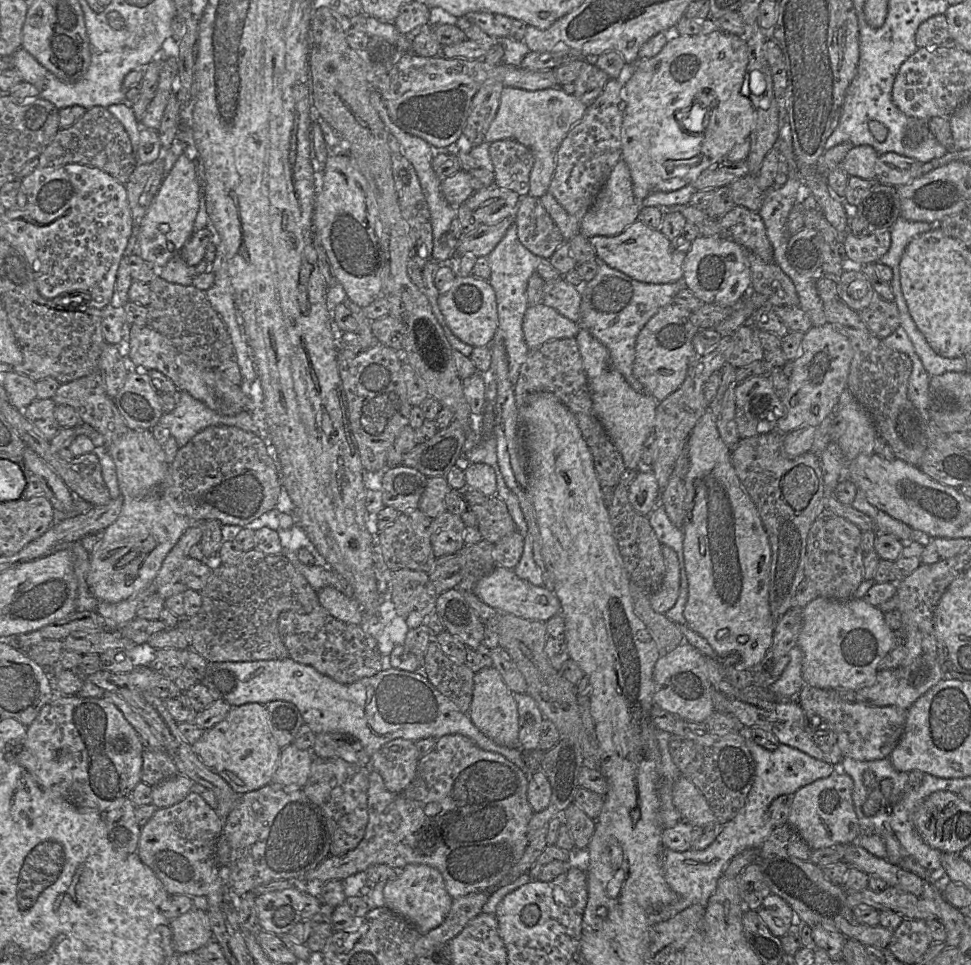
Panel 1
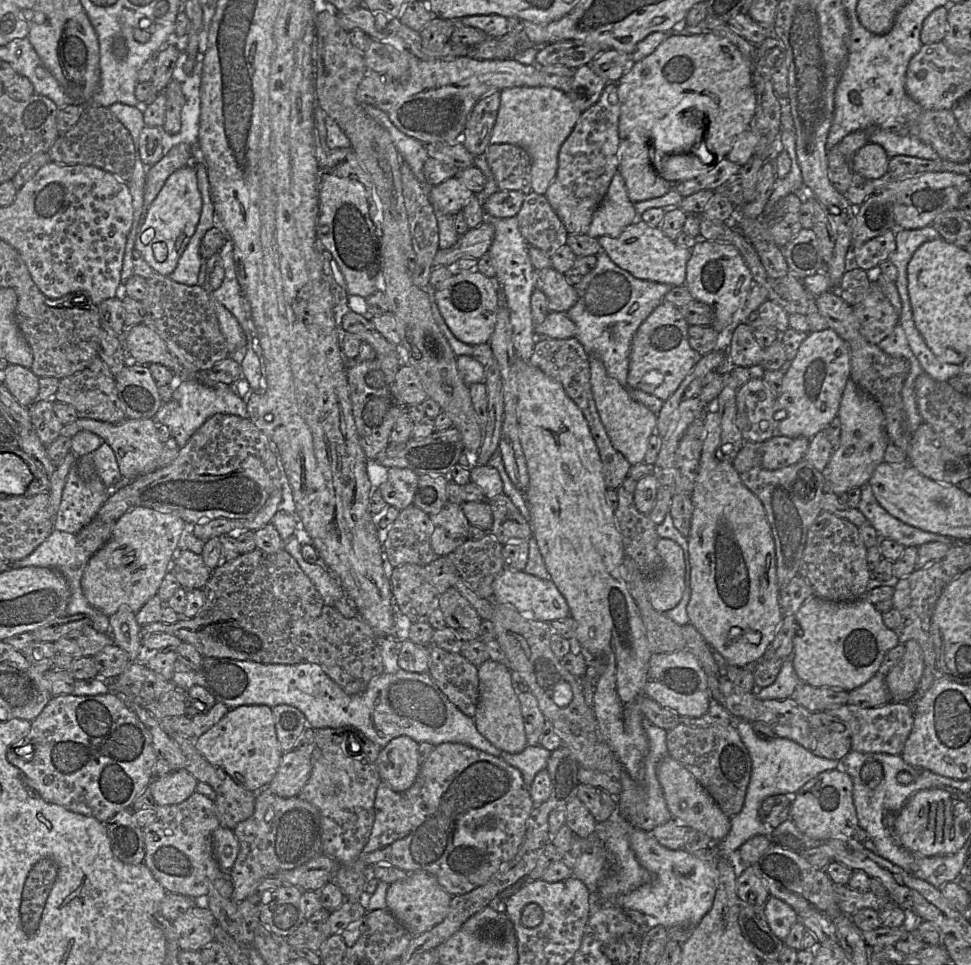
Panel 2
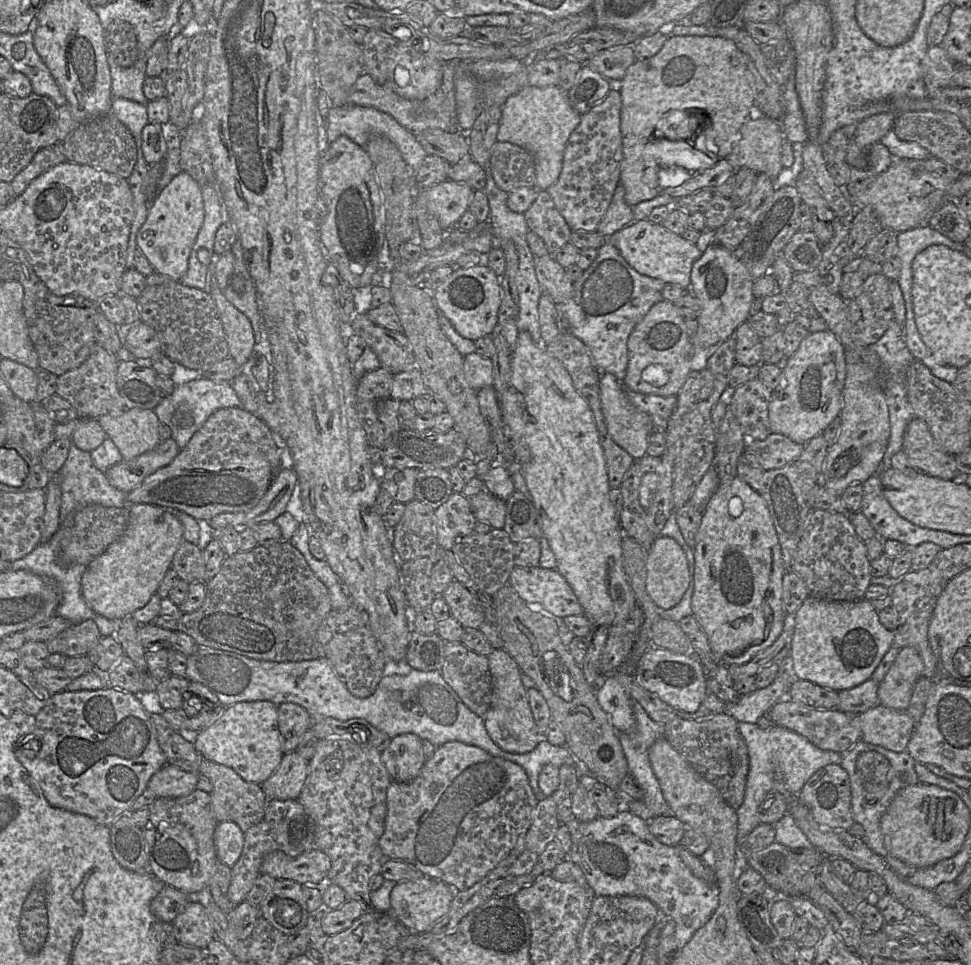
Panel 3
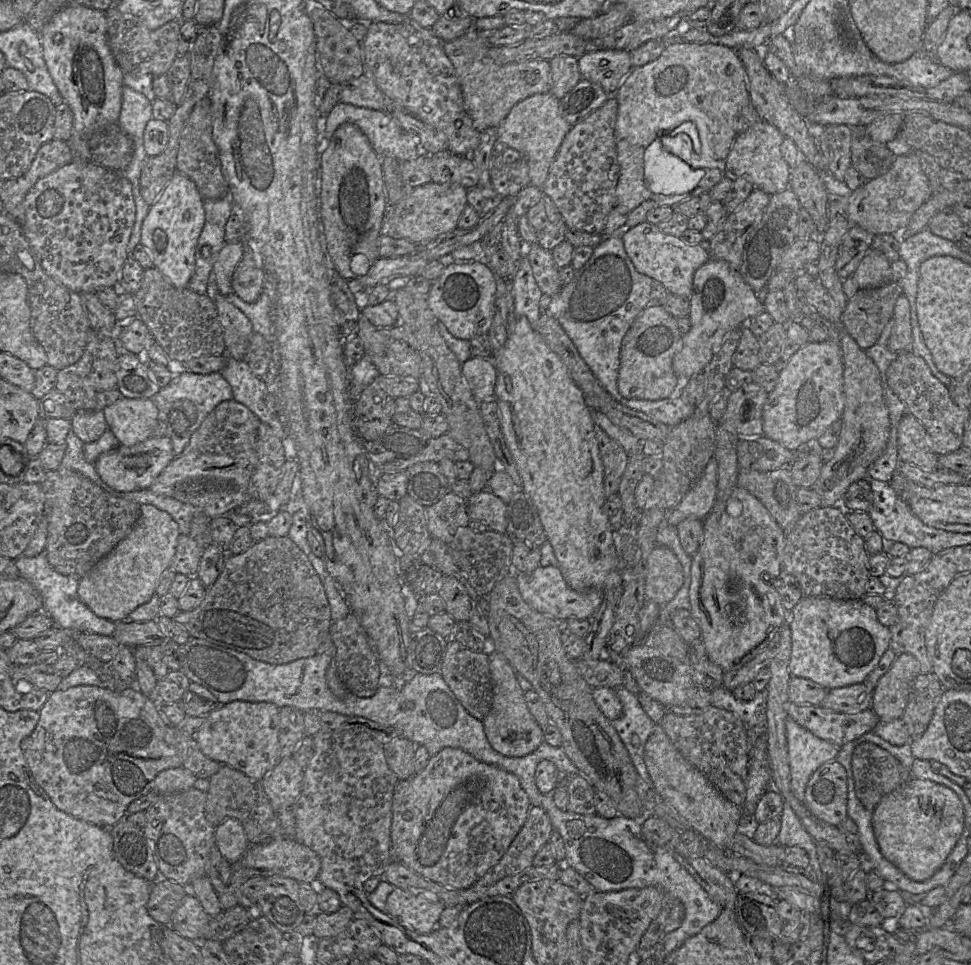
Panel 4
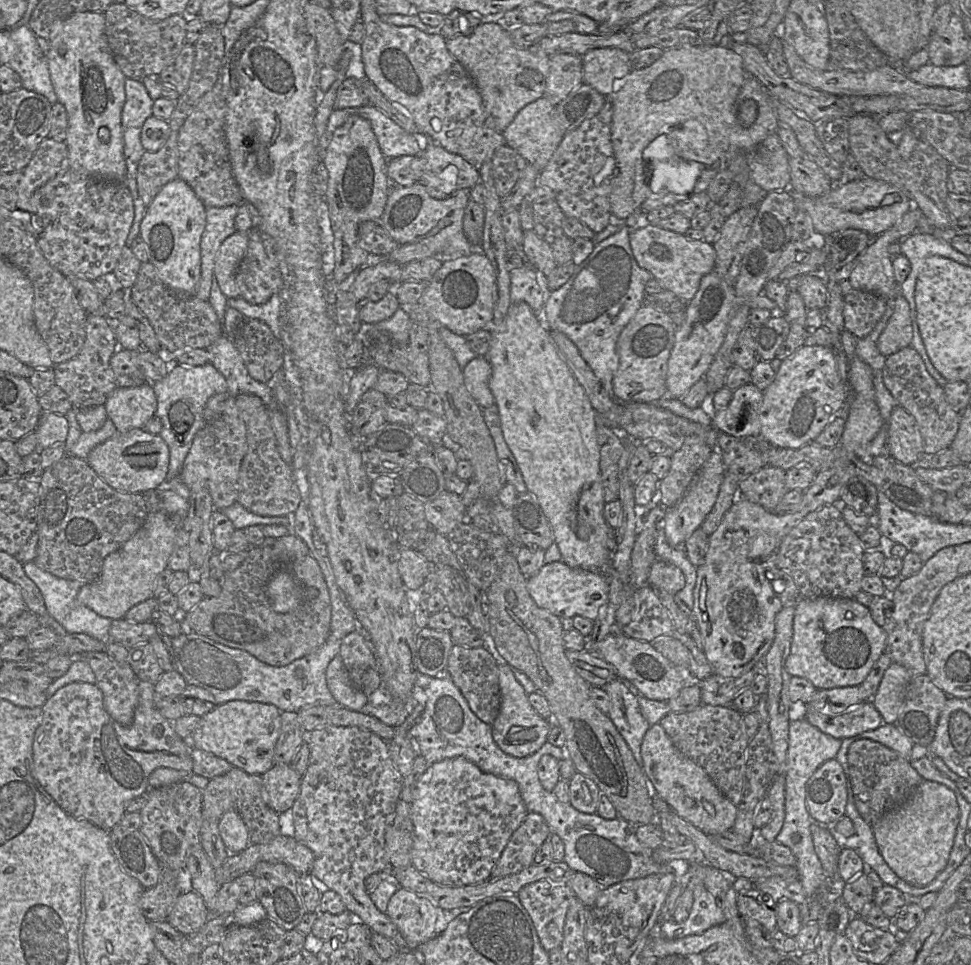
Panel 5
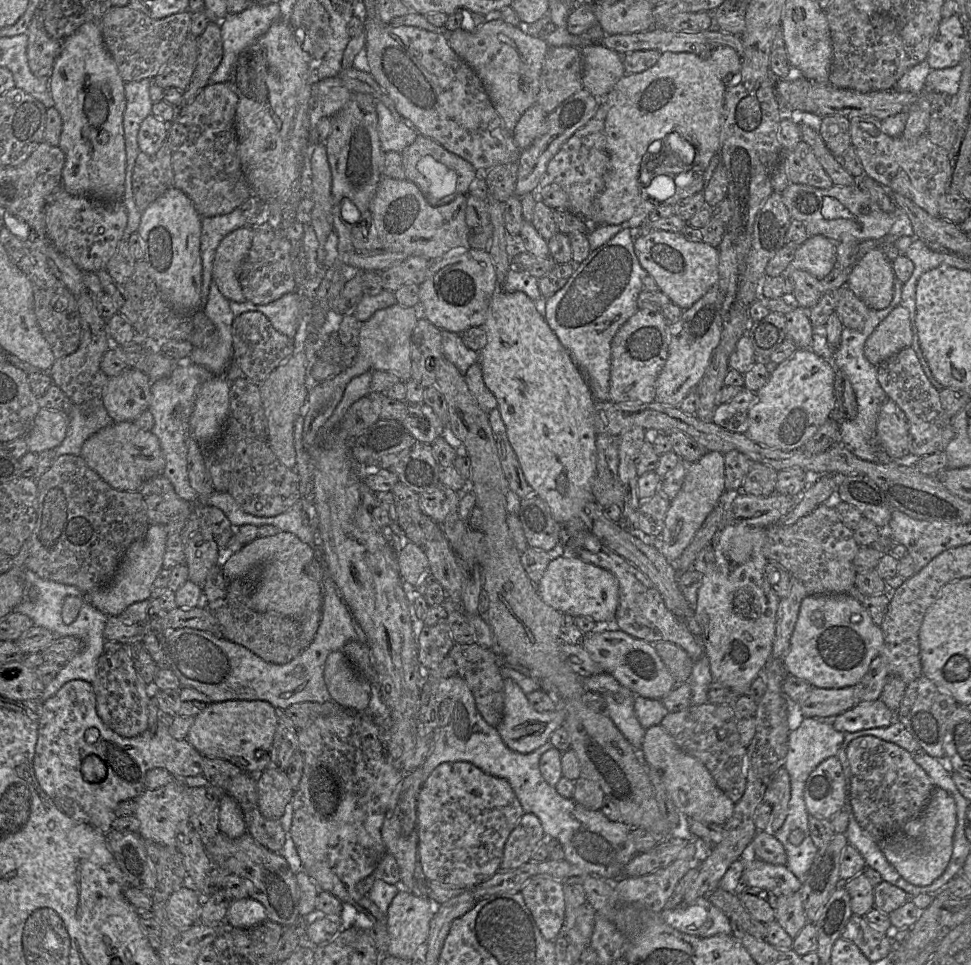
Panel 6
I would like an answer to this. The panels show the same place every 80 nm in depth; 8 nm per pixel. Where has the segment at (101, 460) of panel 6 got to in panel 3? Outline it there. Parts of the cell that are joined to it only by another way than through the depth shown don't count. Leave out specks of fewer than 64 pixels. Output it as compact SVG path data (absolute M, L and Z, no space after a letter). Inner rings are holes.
M170 437L161 441L153 450L130 460L123 459L110 467L105 475L112 486L128 493L140 486L148 475L171 463L179 451L177 443Z

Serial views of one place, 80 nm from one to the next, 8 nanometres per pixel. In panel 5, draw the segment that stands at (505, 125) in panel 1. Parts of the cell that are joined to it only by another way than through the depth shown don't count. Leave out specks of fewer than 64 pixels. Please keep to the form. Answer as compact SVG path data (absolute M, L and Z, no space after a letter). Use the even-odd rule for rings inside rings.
M543 96L523 107L502 135L506 145L518 152L540 173L549 163L566 133L557 121L556 105Z

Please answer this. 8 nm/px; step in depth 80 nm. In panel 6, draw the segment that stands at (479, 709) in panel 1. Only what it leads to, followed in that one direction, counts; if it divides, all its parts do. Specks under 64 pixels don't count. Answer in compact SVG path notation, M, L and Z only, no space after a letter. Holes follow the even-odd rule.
M504 679L503 715L496 728L504 743L511 750L526 754L538 749L549 741L553 731L564 724L565 718L564 707L549 712L538 712L531 706L527 696L514 680Z

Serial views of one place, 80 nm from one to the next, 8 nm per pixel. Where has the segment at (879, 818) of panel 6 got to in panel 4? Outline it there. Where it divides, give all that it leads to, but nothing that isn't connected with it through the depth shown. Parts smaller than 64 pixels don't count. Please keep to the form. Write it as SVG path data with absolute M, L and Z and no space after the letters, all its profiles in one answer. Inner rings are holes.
M872 742L854 749L851 764L857 798L868 810L874 811L886 795L913 777L911 770Z

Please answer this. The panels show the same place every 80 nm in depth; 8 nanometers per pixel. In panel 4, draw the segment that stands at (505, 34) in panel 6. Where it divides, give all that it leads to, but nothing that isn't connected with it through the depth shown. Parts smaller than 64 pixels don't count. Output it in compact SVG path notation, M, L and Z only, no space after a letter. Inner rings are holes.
M473 28L464 35L443 43L461 86L465 110L479 132L489 127L498 128L518 102L534 94L550 92L550 61L533 59L497 64L487 55L490 34L491 30Z

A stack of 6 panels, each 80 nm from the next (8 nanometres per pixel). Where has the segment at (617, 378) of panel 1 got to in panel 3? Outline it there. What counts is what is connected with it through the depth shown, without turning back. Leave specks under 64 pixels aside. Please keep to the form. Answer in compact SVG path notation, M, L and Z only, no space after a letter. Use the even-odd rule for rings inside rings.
M601 373L599 380L600 402L607 431L613 441L624 449L635 461L644 457L649 437L653 432L653 418L631 404L625 395L623 385L610 373Z

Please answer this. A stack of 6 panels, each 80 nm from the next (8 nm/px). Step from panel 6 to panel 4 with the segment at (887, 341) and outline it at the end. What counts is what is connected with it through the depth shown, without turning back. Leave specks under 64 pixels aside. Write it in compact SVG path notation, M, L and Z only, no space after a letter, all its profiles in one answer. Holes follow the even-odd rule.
M901 294L896 300L893 318L895 324L888 340L889 349L895 352L911 351L910 304L904 294Z

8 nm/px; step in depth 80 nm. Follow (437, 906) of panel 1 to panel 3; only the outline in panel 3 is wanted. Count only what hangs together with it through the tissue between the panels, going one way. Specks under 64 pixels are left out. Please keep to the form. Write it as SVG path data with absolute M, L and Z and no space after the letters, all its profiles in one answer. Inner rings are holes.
M430 877L396 883L390 893L391 912L411 932L430 932L449 911L455 891L445 882Z

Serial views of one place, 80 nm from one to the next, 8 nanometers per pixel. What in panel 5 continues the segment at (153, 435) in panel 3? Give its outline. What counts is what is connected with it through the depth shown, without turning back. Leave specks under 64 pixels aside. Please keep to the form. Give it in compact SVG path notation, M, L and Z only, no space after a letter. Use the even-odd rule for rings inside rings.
M146 382L138 387L117 387L104 404L107 416L118 432L143 428L155 415L157 399L153 383Z

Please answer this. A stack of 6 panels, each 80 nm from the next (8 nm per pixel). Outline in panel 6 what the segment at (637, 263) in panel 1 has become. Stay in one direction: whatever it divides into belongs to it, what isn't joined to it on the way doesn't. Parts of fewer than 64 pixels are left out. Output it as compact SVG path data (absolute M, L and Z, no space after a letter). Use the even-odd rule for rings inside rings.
M642 232L634 238L634 250L641 267L653 277L659 290L683 310L690 308L718 283L718 249L703 241L688 241L681 232Z

